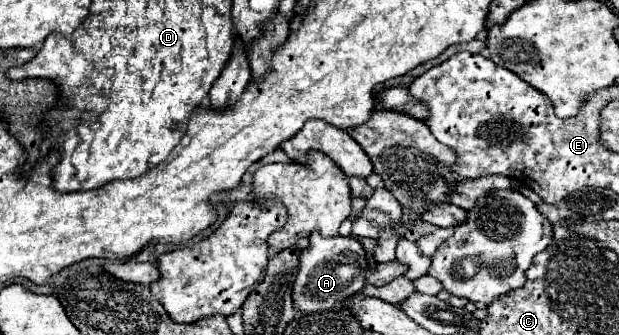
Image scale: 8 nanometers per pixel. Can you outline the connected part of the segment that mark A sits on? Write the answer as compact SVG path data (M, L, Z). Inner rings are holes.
M312 233L308 249L300 253L298 273L292 289L294 307L300 313L314 313L314 311L328 311L340 305L342 301L360 293L366 285L366 253L362 245L352 237L320 237L320 233Z

